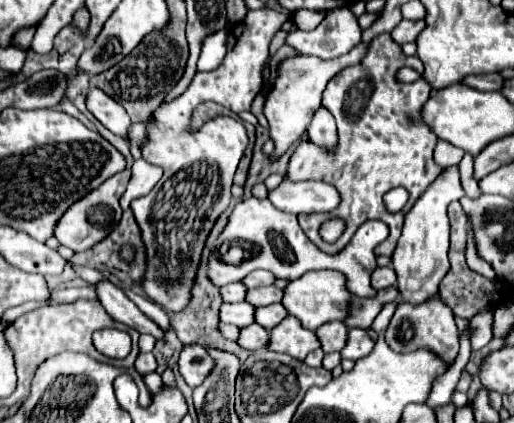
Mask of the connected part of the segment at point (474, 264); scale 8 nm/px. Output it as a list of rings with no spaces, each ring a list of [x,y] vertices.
[[[471,225],[468,227],[467,248],[466,248],[466,262],[471,270],[483,275],[488,279],[495,279],[496,272],[491,268],[483,258],[477,254],[475,248],[475,240],[473,240],[473,232]]]

